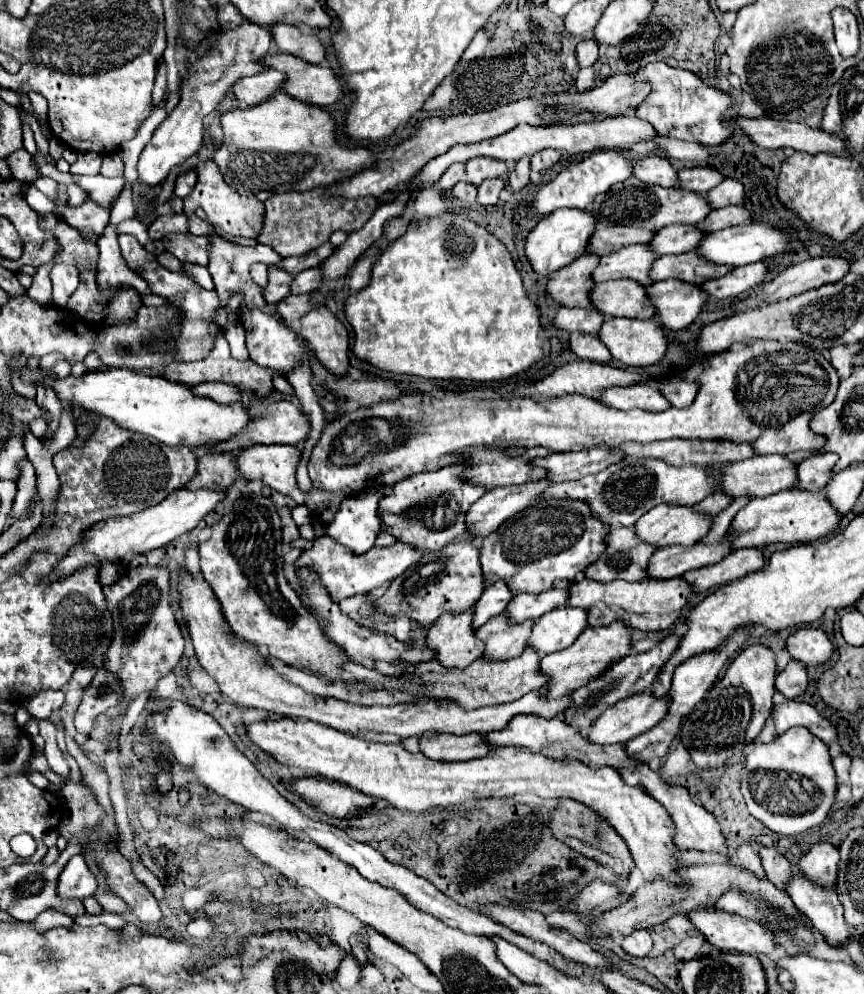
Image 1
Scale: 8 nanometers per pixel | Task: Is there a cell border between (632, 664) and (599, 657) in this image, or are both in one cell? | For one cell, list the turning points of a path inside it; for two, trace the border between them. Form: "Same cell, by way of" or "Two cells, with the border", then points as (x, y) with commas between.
Two cells, with the border (572, 694), (573, 691), (584, 687), (591, 679), (596, 679), (607, 669), (615, 665), (615, 663), (619, 663), (623, 657), (627, 657), (630, 654)

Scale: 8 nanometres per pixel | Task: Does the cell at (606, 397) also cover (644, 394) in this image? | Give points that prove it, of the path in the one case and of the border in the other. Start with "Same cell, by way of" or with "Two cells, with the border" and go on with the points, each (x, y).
Same cell, by way of (624, 395)

